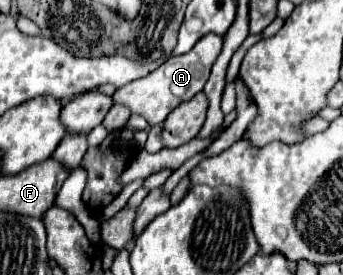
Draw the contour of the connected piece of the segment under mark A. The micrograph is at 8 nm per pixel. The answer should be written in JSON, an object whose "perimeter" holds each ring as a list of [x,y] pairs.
{"perimeter":[[[208,33],[202,39],[198,39],[198,43],[188,53],[174,55],[166,63],[162,63],[156,71],[152,71],[150,75],[130,81],[128,85],[116,89],[116,93],[112,95],[112,101],[116,105],[128,107],[130,113],[142,115],[152,127],[160,125],[174,107],[178,107],[182,101],[192,99],[198,91],[202,91],[220,51],[222,51],[222,35]]]}

